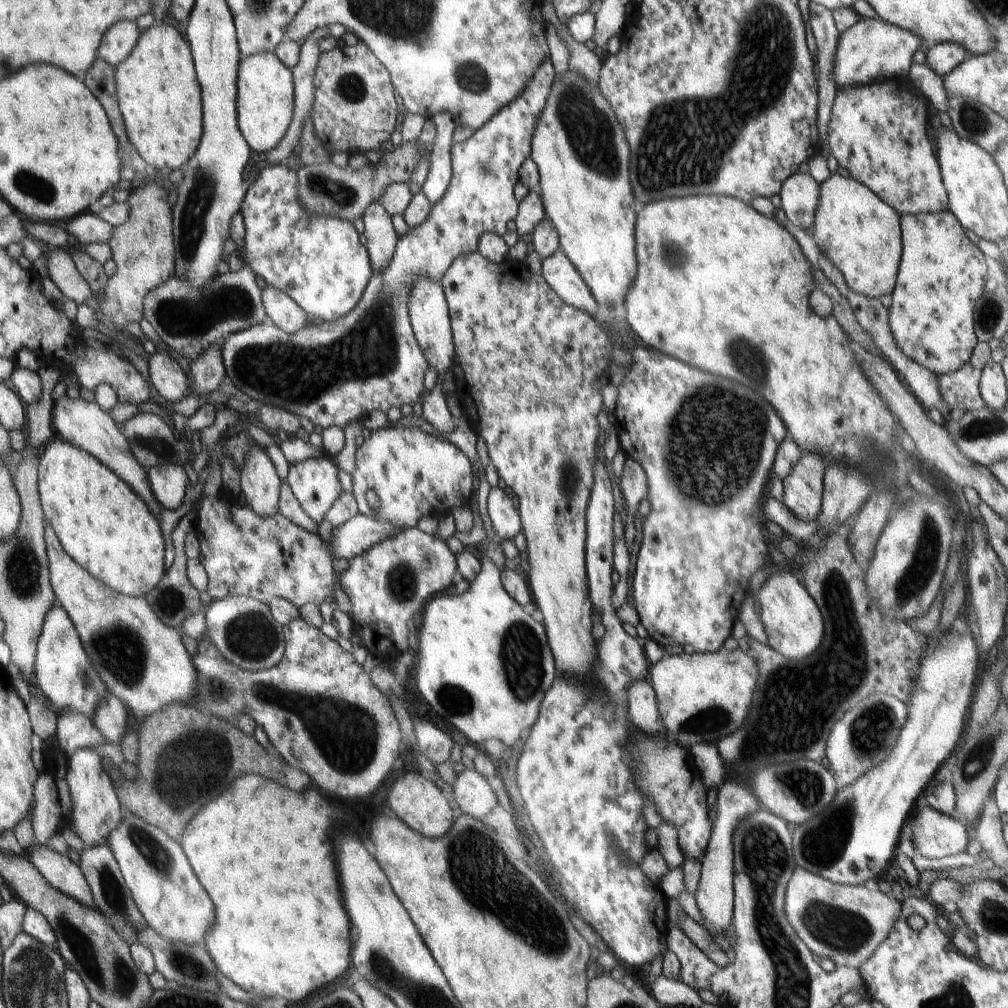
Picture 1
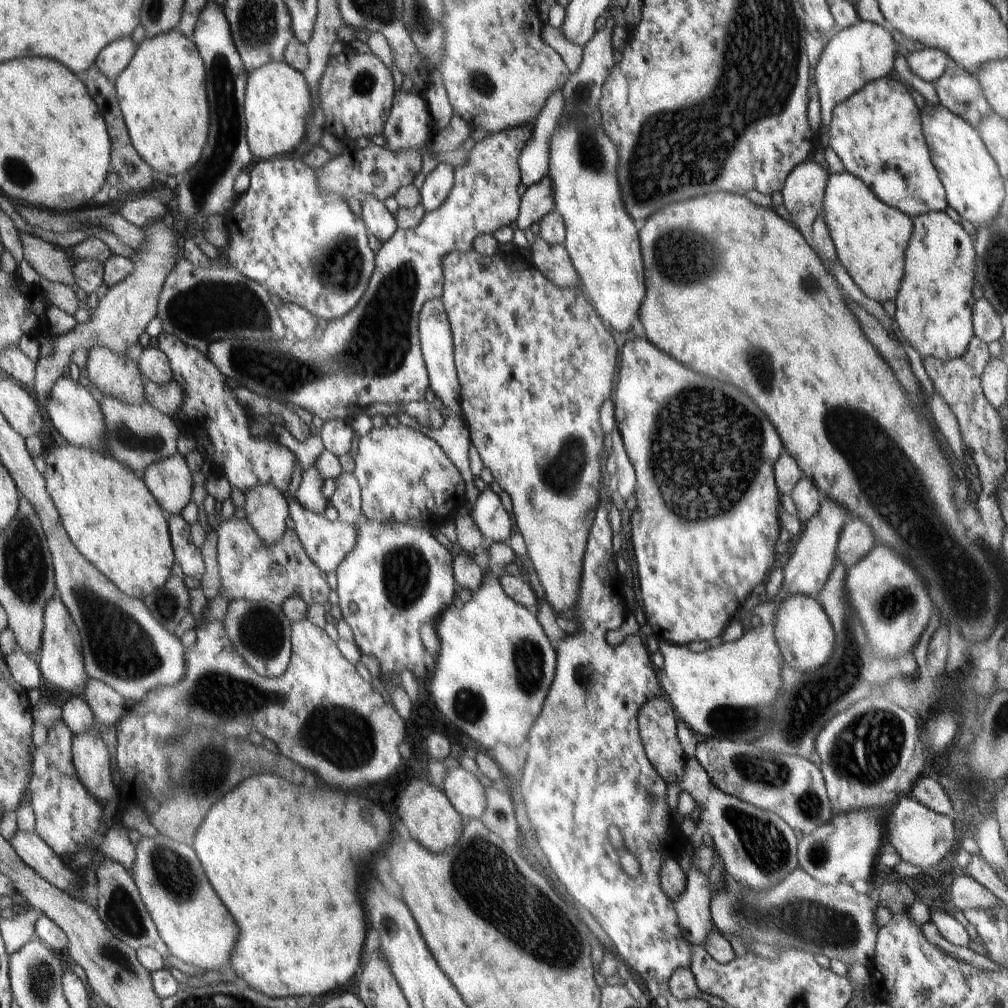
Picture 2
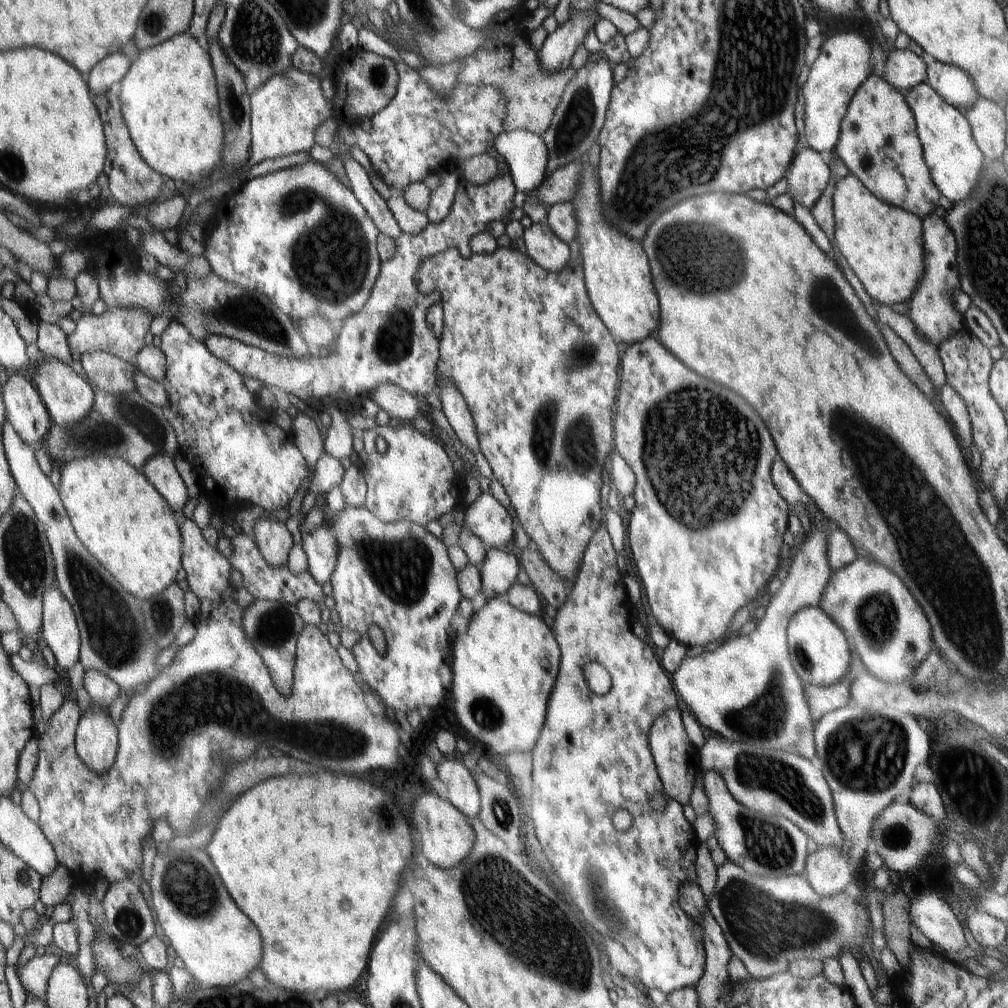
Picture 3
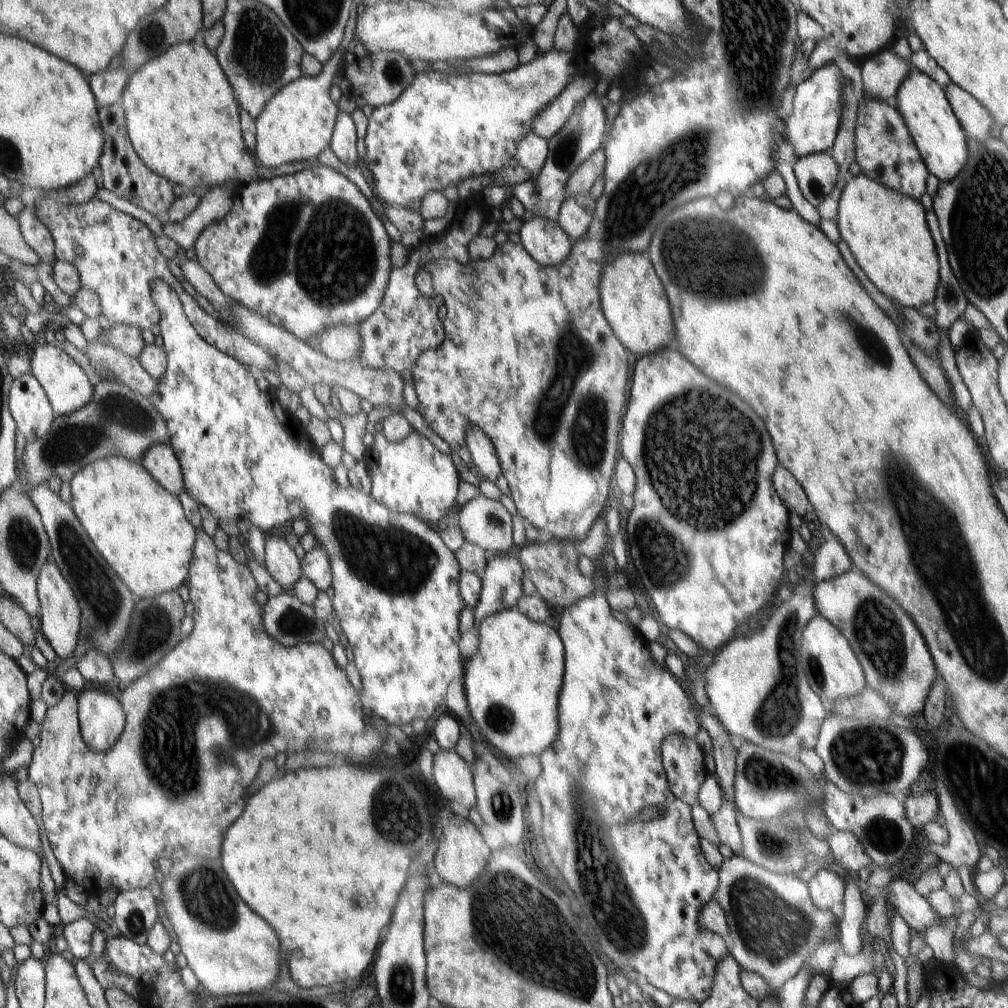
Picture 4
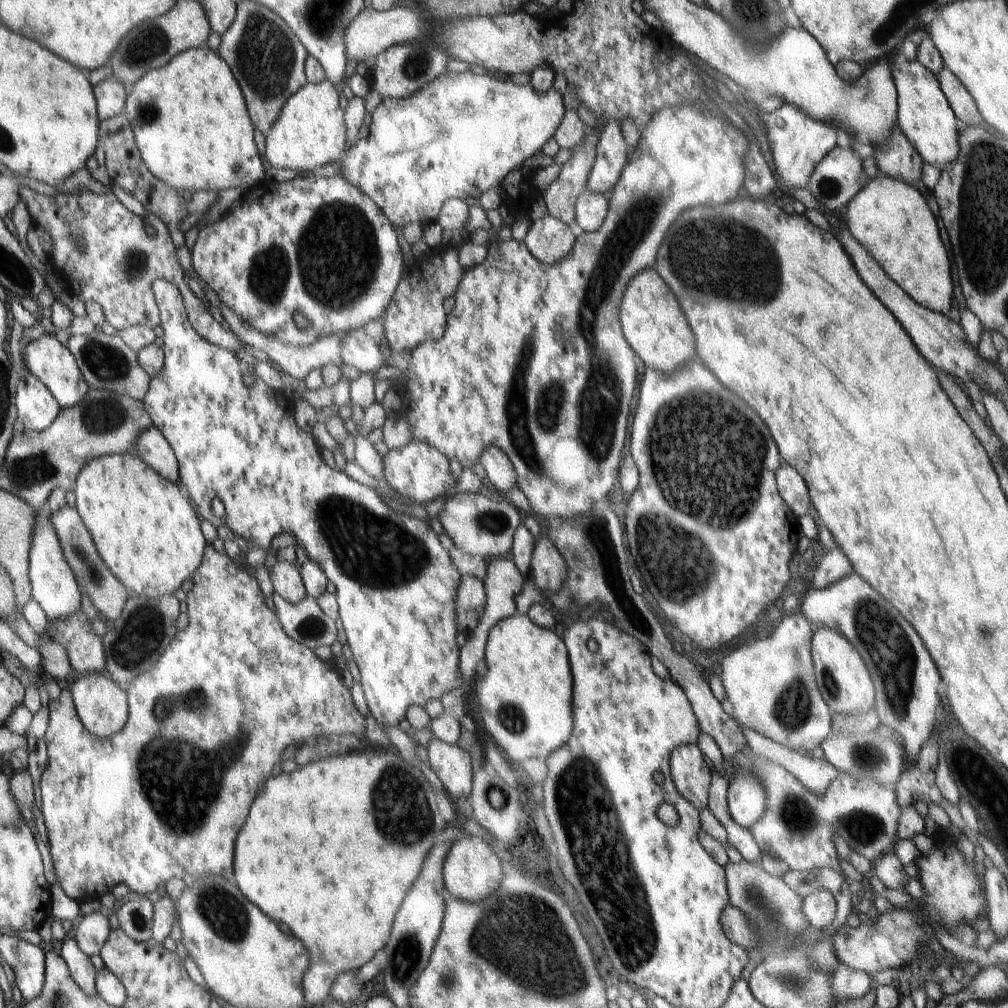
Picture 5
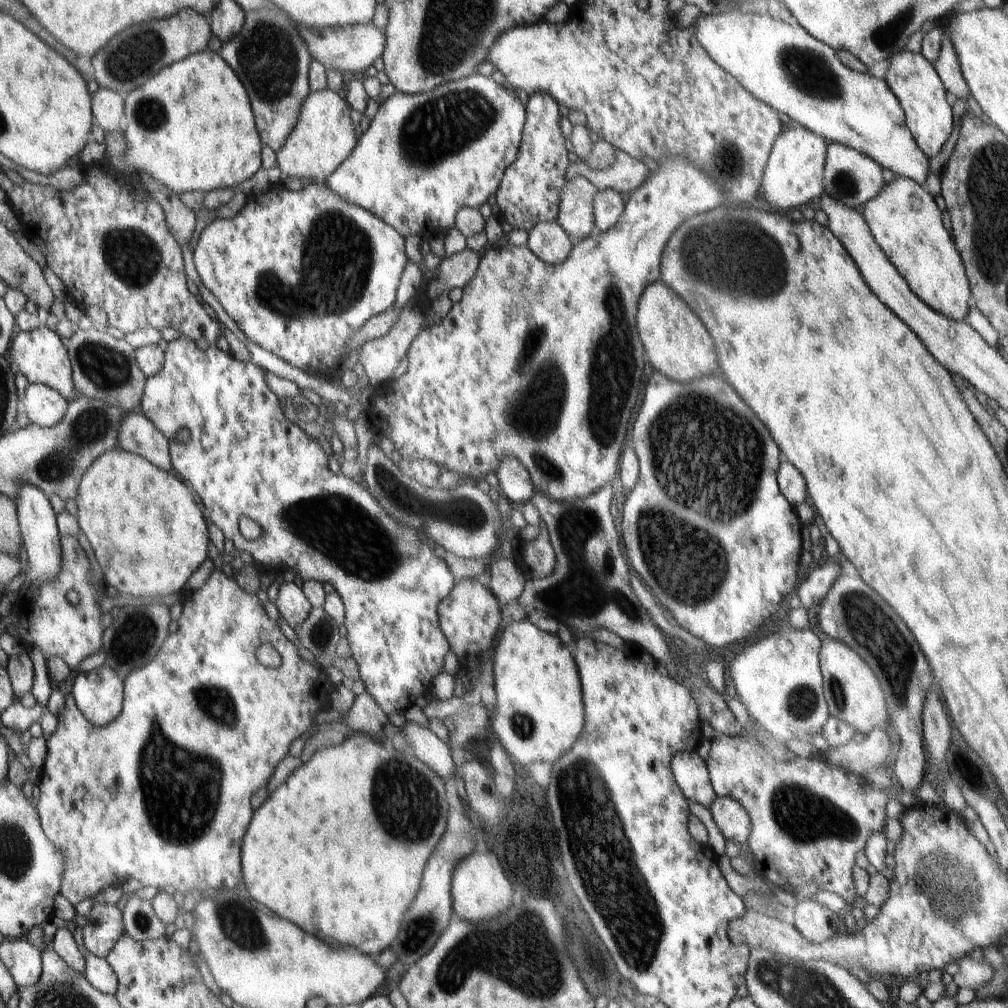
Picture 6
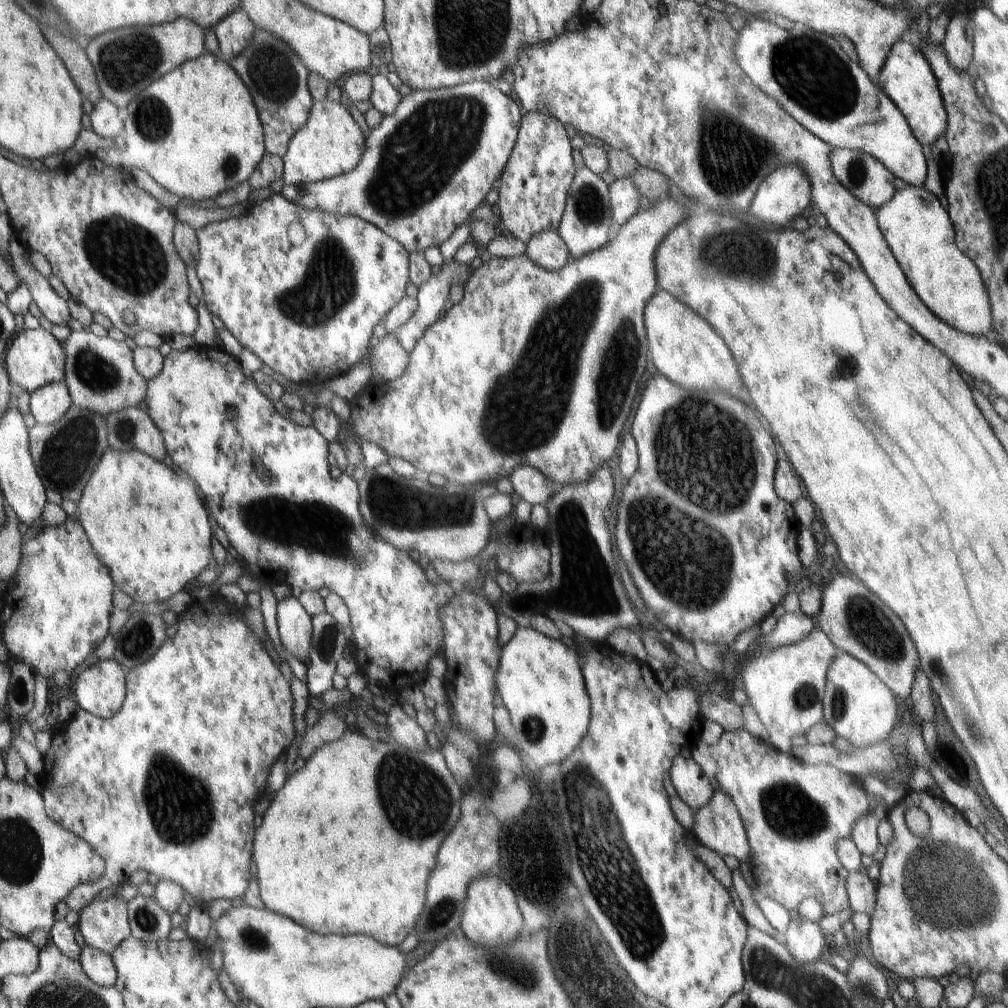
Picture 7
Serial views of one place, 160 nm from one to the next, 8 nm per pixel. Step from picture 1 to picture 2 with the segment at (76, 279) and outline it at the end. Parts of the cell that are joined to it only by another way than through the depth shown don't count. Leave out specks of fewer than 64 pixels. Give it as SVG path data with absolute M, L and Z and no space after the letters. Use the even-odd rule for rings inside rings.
M19 233L23 246L23 258L44 278L46 283L62 282L66 286L76 287L73 273L74 260L67 252L61 250L42 238L30 233Z

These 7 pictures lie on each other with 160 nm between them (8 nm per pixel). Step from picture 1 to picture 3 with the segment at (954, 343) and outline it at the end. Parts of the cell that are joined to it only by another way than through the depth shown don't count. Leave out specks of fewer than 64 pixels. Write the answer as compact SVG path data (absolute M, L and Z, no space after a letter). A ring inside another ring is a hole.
M929 214L922 219L922 222L925 273L916 287L913 297L908 301L910 305L908 316L923 338L939 346L944 339L957 333L964 326L962 315L954 311L951 305L952 292L960 289L955 255L957 244L943 218Z

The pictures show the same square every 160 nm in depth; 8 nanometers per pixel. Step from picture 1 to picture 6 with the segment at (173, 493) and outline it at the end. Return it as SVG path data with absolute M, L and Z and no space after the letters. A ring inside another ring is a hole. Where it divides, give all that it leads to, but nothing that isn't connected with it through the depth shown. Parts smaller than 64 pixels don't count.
M128 413L120 421L118 448L143 456L154 466L172 472L168 439L149 418L137 413Z

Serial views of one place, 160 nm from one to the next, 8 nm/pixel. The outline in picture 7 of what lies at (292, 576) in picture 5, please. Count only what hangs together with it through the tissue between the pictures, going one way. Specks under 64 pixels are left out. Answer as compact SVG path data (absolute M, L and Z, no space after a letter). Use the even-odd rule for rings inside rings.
M293 596L277 602L277 627L284 648L304 663L309 658L313 628L311 616Z

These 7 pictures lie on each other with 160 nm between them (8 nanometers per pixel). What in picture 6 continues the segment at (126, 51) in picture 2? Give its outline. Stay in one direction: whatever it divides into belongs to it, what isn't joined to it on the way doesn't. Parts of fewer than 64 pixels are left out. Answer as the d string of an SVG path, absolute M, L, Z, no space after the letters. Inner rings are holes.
M98 89L91 98L91 111L105 133L122 131L125 114L123 98L113 90Z

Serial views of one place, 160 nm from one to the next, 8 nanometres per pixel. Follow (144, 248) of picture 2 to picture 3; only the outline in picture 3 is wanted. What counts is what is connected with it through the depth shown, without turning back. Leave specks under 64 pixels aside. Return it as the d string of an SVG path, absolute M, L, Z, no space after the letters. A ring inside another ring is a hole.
M114 307L106 309L101 315L83 314L76 323L75 331L68 336L70 350L78 350L81 354L104 351L120 357L136 367L136 357L145 345L144 336L148 334L153 318L139 308Z

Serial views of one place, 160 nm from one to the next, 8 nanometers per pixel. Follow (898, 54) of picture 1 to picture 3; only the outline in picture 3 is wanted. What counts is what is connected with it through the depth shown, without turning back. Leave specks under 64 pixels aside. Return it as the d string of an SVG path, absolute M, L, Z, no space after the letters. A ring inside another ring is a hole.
M854 30L838 32L824 40L807 81L800 88L800 101L805 104L804 132L810 149L826 155L837 145L841 122L850 99L857 88L872 74L871 52L870 44L864 36Z

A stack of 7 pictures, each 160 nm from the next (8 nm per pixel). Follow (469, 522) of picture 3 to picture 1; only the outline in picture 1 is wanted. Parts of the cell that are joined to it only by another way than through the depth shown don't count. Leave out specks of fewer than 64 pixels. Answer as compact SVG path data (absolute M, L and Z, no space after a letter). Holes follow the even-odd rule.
M491 488L486 512L488 512L490 522L500 539L513 539L522 530L521 518L512 503L502 489Z

